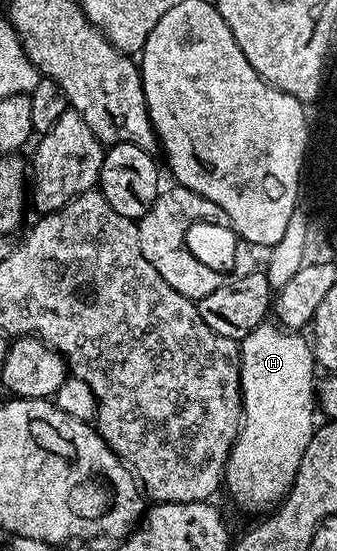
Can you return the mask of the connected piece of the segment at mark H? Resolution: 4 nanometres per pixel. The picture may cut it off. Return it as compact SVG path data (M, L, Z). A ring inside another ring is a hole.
M276 323L260 324L254 332L240 341L241 346L241 432L233 443L233 450L225 467L224 487L249 512L268 513L276 509L293 485L303 450L311 442L315 431L315 380L313 384L313 349L310 341L297 330L286 330Z

